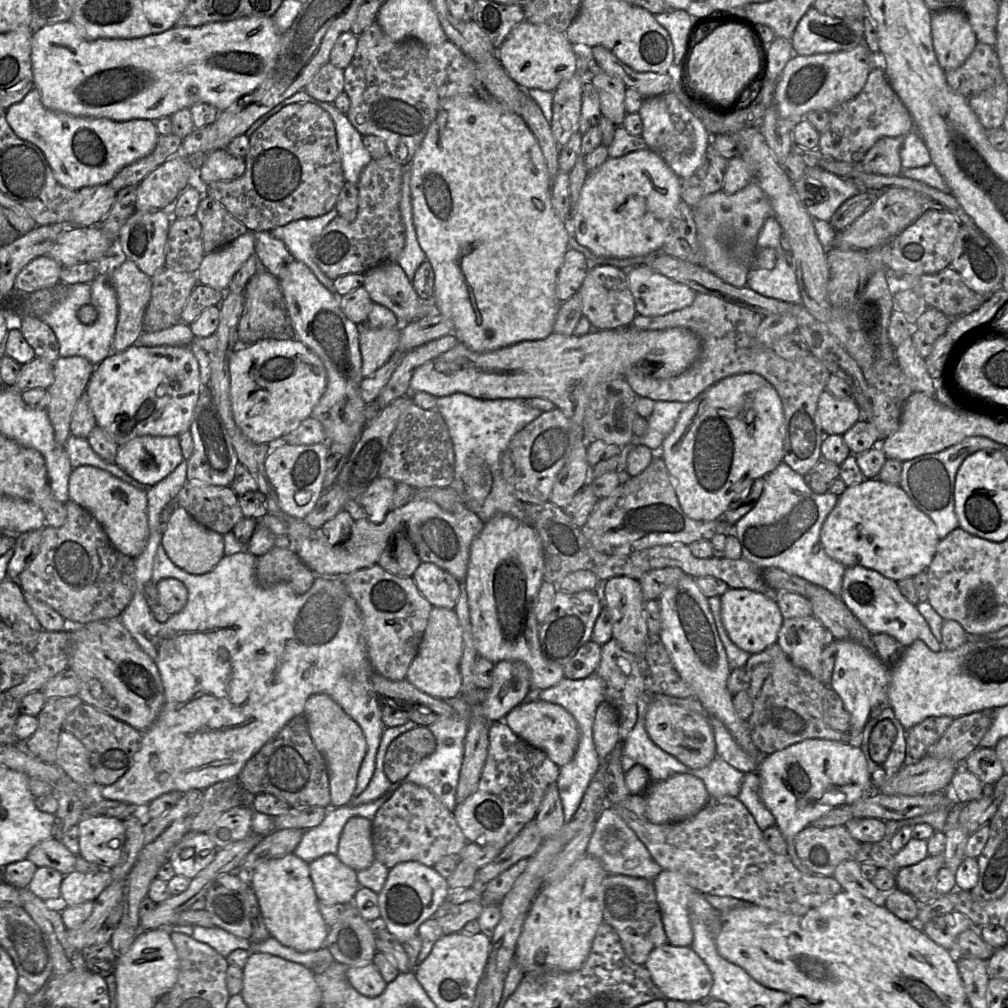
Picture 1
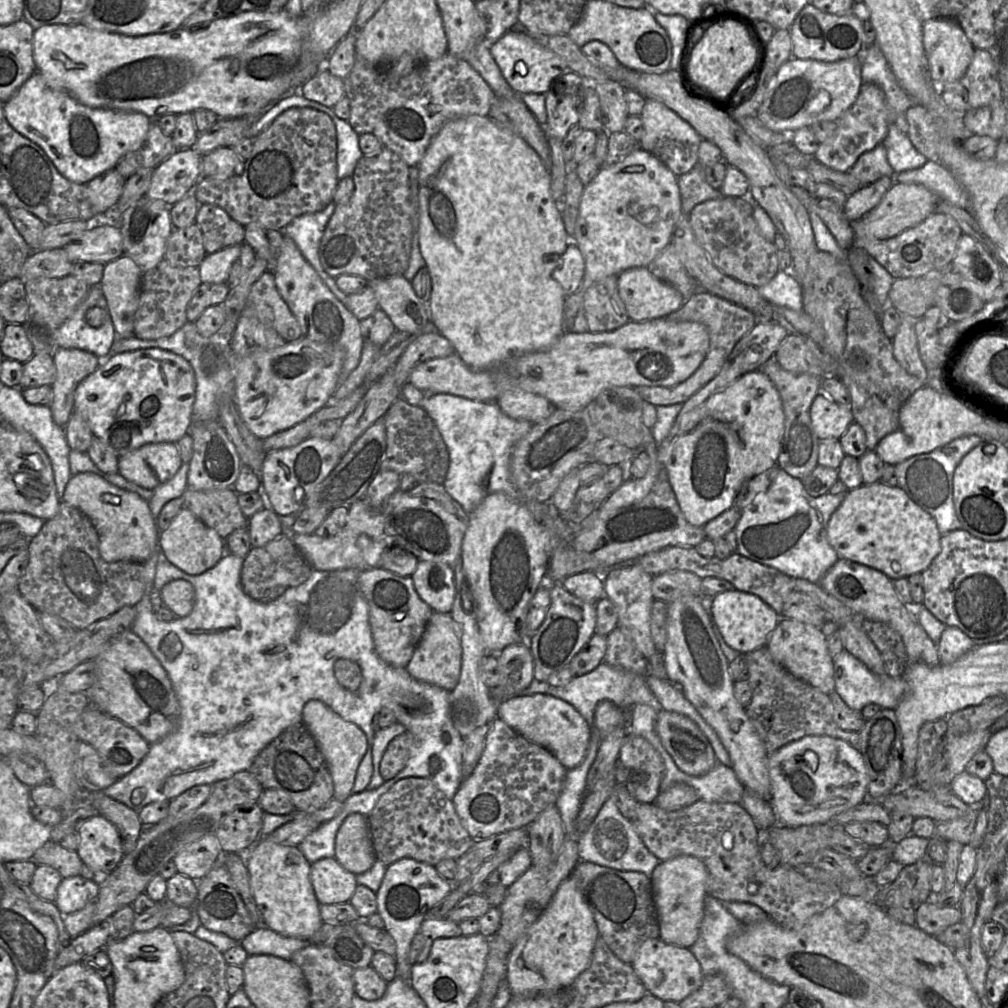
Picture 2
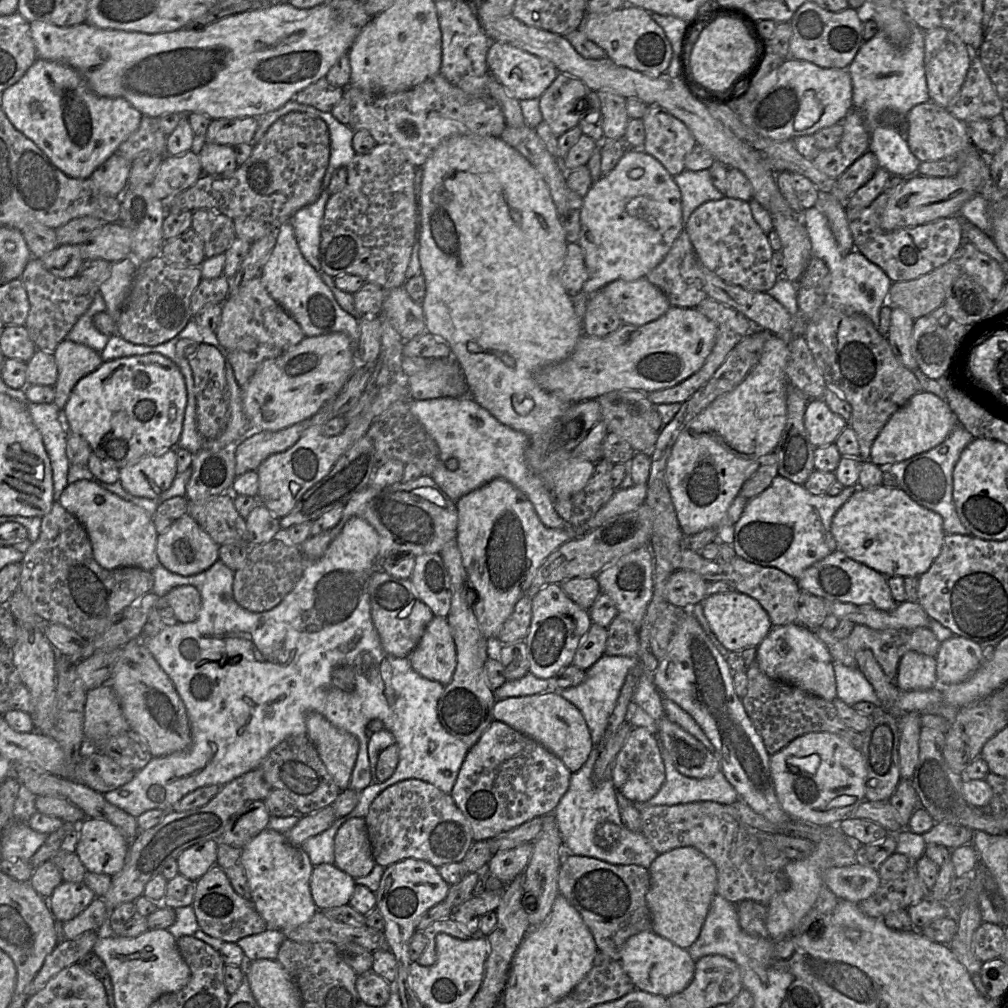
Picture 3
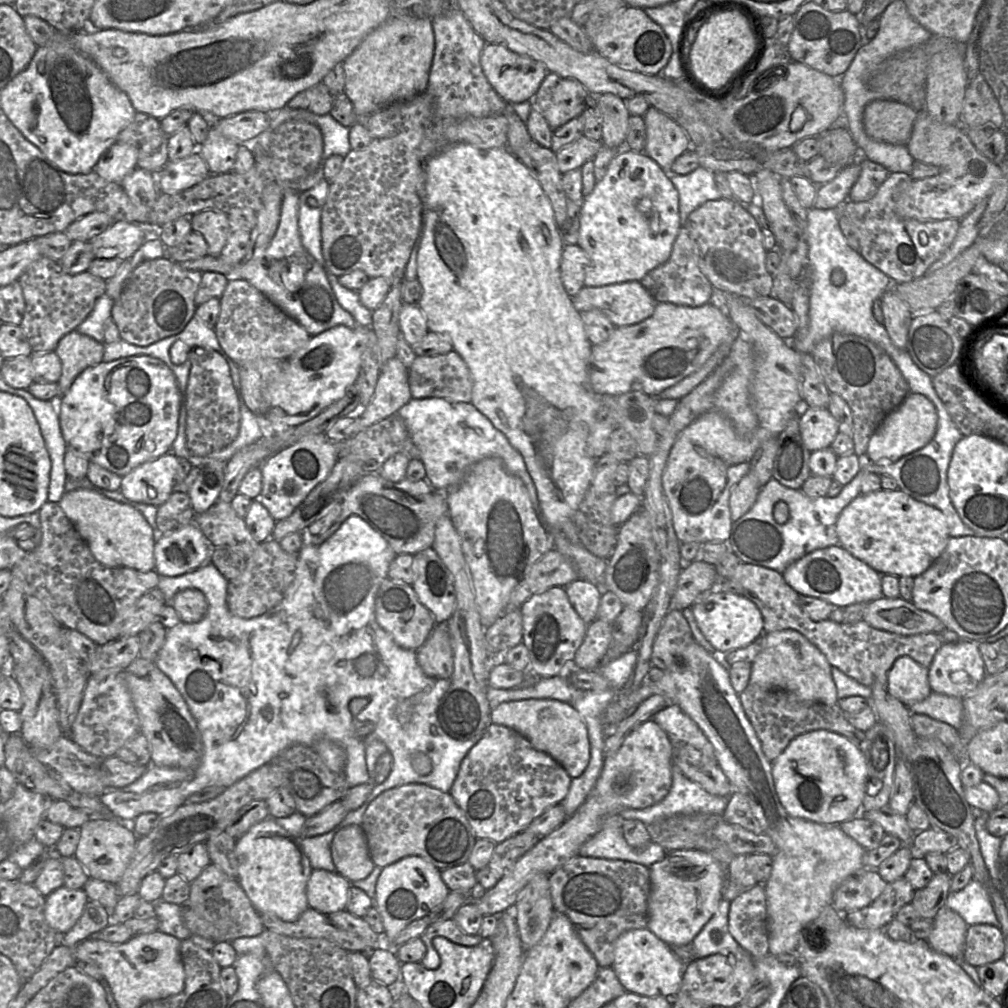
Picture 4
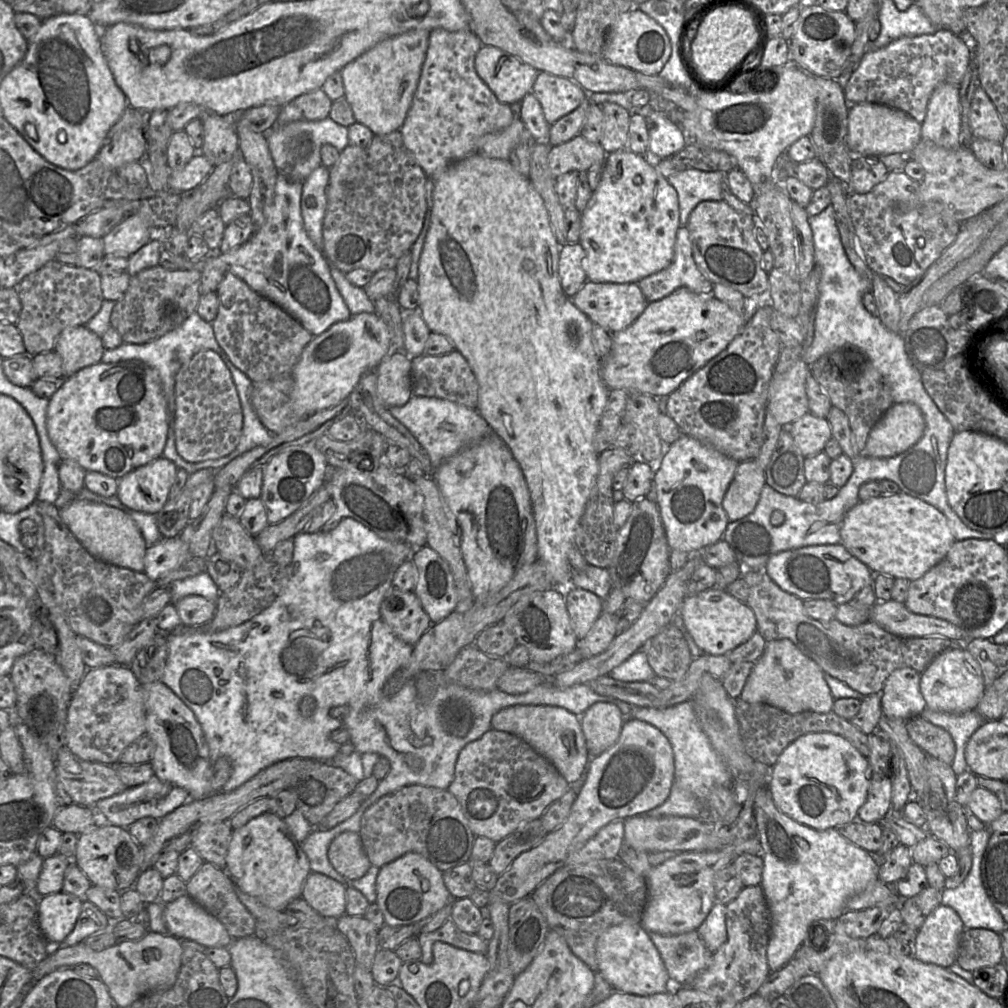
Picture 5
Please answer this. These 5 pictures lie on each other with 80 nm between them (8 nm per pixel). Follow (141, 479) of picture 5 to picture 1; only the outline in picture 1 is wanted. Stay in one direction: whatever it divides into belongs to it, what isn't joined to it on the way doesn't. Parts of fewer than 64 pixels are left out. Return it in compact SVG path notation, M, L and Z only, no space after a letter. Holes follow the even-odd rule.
M140 436L118 446L115 463L138 482L152 486L184 459L178 436Z

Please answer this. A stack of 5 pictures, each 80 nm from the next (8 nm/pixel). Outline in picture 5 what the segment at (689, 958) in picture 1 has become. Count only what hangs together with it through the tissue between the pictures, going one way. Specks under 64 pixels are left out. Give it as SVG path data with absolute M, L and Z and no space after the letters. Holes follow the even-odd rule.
M622 923L608 928L597 940L596 955L597 971L614 991L648 996L673 989L660 953L640 923Z

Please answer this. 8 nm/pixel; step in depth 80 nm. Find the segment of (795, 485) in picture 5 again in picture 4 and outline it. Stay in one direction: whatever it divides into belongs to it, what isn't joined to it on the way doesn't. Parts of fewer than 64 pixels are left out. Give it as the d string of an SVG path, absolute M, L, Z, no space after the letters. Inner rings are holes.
M799 414L792 417L778 435L772 478L791 489L801 489L810 476L811 452L804 445L799 430Z

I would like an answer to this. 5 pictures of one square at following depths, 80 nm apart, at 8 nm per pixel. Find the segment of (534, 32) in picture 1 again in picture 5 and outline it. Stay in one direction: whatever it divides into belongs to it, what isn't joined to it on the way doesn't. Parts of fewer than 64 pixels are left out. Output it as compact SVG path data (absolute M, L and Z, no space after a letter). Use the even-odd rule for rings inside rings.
M483 45L475 57L478 76L499 102L511 105L532 92L539 71L516 56L491 45Z

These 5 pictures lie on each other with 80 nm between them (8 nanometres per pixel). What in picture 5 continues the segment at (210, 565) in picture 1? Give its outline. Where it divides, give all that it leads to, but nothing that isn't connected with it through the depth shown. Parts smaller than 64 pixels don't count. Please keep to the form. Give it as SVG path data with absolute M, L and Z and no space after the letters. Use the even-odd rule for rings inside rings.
M179 536L162 537L146 550L144 572L152 580L181 566L191 557L189 546Z

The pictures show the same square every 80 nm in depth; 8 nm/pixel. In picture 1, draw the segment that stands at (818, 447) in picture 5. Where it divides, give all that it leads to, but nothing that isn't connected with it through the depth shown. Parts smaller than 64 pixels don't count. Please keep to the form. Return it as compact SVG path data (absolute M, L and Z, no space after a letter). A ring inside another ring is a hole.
M826 390L819 396L817 415L825 435L843 435L862 418L852 397L839 399Z

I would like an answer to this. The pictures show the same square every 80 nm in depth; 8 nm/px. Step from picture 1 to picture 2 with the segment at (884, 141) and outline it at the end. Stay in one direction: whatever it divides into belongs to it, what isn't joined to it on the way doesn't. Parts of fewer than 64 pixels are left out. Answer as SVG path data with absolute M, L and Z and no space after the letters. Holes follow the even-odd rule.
M882 143L862 154L849 172L863 186L872 184L882 177L894 177L895 175L887 160L887 152Z

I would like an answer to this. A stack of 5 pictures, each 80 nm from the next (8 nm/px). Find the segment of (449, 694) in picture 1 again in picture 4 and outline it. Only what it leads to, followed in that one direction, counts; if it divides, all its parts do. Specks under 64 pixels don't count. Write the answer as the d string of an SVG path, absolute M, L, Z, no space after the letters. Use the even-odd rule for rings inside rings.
M446 623L435 625L423 645L416 650L416 656L419 666L427 676L439 679L451 678L454 668L454 659Z

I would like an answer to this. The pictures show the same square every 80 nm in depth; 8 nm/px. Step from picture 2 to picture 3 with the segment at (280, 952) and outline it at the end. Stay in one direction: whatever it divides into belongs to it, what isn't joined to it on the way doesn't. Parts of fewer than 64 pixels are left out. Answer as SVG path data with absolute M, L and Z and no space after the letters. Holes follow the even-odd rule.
M267 928L265 931L240 939L236 944L242 949L245 960L276 959L286 936L281 930Z

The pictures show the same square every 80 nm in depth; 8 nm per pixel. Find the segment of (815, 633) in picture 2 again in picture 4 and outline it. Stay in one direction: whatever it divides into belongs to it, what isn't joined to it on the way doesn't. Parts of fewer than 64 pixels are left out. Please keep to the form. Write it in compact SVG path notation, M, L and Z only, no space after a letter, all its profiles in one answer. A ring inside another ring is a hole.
M785 629L763 634L761 650L755 657L749 683L762 689L780 689L804 702L836 705L837 690L831 676L832 666L825 655L796 630Z

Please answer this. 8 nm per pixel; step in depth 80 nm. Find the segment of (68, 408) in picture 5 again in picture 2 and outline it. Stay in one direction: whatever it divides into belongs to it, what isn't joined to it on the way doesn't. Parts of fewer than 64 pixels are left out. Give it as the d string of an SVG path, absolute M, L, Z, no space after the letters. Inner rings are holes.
M160 348L126 351L108 358L100 358L96 370L77 386L73 412L81 414L93 435L100 438L118 457L121 457L145 444L176 443L183 435L189 433L195 391L194 370L182 356Z

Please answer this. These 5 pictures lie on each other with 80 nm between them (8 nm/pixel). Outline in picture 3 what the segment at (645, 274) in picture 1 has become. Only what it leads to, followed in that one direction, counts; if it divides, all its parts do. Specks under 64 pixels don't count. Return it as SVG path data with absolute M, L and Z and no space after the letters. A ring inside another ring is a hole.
M646 277L630 282L615 280L601 290L609 298L623 324L647 324L661 317L671 307L666 295Z

